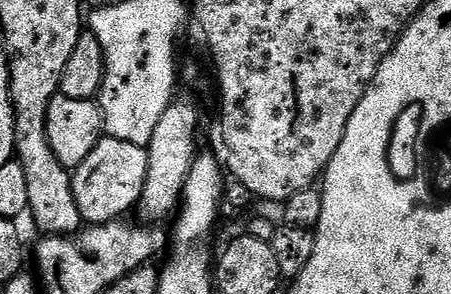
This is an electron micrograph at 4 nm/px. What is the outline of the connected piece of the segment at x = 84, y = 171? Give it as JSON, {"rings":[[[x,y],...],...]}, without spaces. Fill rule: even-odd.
{"rings":[[[105,135],[90,150],[86,162],[72,172],[74,202],[78,202],[81,221],[85,225],[108,224],[111,220],[127,217],[127,212],[139,203],[142,186],[148,169],[148,150],[134,146],[134,142],[122,142],[122,138]]]}

